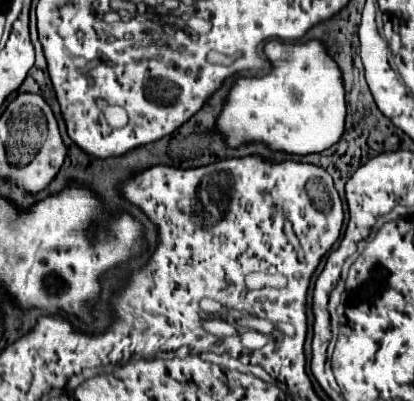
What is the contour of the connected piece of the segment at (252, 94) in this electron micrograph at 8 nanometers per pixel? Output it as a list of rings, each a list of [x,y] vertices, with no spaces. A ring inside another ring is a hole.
[[[278,40],[266,44],[266,56],[272,60],[272,72],[260,78],[238,78],[230,90],[224,110],[218,116],[218,130],[226,136],[228,146],[238,148],[244,142],[266,142],[272,150],[284,150],[290,154],[312,154],[322,152],[336,144],[344,132],[346,102],[342,76],[336,62],[326,54],[318,40],[306,44],[286,46]]]

